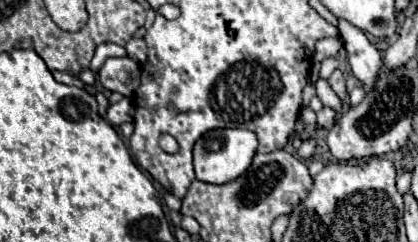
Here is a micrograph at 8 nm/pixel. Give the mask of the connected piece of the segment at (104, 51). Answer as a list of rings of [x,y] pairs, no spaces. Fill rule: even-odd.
[[[104,43],[100,44],[96,47],[95,54],[93,59],[91,59],[91,71],[93,73],[97,73],[99,71],[99,67],[103,65],[103,61],[107,59],[107,57],[125,57],[127,55],[127,51],[125,51],[125,47],[121,47],[121,45],[117,45],[117,43]]]

